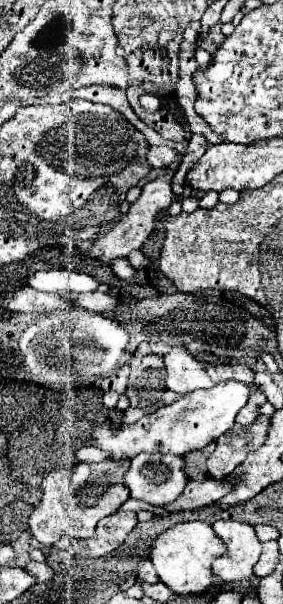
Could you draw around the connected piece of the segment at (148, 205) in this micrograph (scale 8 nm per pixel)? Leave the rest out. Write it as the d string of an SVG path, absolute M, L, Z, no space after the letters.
M178 146L178 160L176 160L174 164L170 164L168 170L166 170L162 176L158 176L156 180L148 182L148 184L142 188L140 198L138 198L134 204L130 204L130 212L128 212L124 218L120 218L120 222L116 222L112 230L104 232L104 234L94 242L94 248L102 250L100 260L102 260L104 264L110 264L110 260L114 260L114 258L118 258L118 256L128 256L132 250L138 250L138 248L146 242L146 238L152 234L152 230L154 230L154 226L156 226L156 222L158 222L158 218L168 212L168 208L170 208L172 200L174 200L174 194L172 194L172 190L170 190L170 182L172 182L174 172L176 172L178 166L180 166L184 154L186 154L186 146Z

